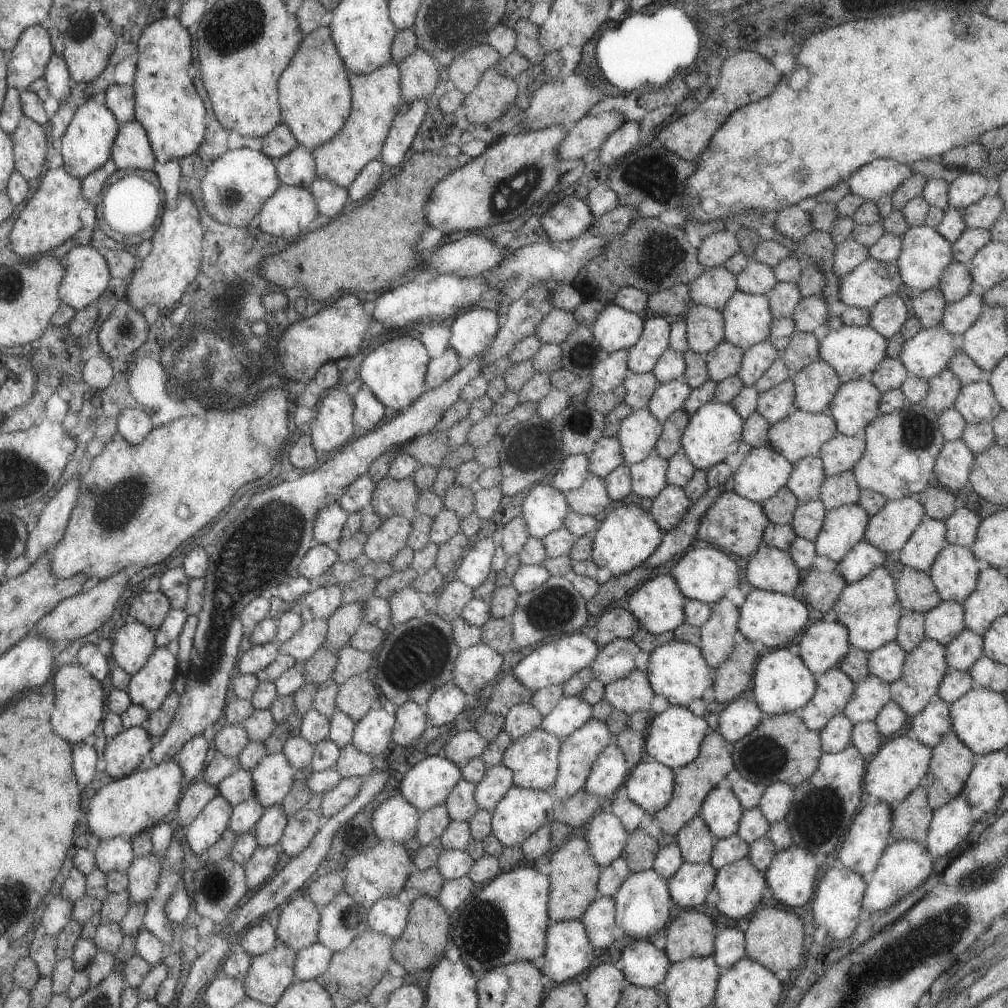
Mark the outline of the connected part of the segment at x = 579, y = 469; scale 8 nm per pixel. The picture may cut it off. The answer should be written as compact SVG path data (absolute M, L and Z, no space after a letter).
M566 455L551 478L551 486L562 493L576 489L590 475L587 463L585 455Z

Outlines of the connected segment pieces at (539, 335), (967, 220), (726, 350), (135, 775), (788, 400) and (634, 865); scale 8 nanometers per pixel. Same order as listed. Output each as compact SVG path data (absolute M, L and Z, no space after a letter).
M552 308L536 324L534 335L541 344L559 344L575 325L571 311Z
M985 193L979 200L959 211L967 229L988 229L1002 214L1002 200L996 194Z
M723 340L706 352L705 364L708 378L718 383L724 378L735 375L743 351L741 347L736 347Z
M175 757L160 762L153 768L135 770L128 775L113 779L112 782L99 788L89 800L87 828L99 840L121 837L130 841L136 834L149 831L152 826L161 823L167 814L173 812L181 786L180 766L176 763Z
M787 377L779 384L758 393L755 411L757 411L770 425L780 421L793 408L793 383Z
M637 827L630 832L620 856L628 862L630 872L634 873L648 869L652 865L659 847L655 837L649 836Z

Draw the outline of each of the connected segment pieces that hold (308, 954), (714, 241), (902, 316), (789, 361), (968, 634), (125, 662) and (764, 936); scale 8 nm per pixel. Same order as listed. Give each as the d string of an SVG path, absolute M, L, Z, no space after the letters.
M319 941L298 950L293 963L293 980L308 981L319 976L329 964L332 952Z
M723 229L709 234L696 249L696 259L706 268L717 267L738 251L738 242L733 232Z
M897 293L880 298L868 311L866 325L886 339L898 333L907 318L907 308Z
M794 330L789 342L779 352L779 358L793 374L801 370L806 364L818 360L818 342L813 333Z
M964 628L944 649L948 670L967 671L982 655L982 637Z
M128 620L113 634L113 643L105 647L110 650L111 658L118 666L113 668L111 674L109 674L109 682L111 682L113 688L124 691L130 675L135 674L147 662L156 647L154 643L155 633L156 629L150 629L135 620Z
M760 906L754 913L742 933L745 958L761 964L771 974L775 974L780 969L791 971L797 968L797 964L801 962L803 936L805 936L801 920L793 912L773 906Z

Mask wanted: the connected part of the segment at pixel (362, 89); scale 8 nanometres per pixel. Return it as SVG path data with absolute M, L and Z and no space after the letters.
M393 62L366 75L349 73L348 83L351 108L344 125L327 142L309 150L316 176L344 189L370 160L378 158L391 121L399 106L404 104L400 95L398 65Z

